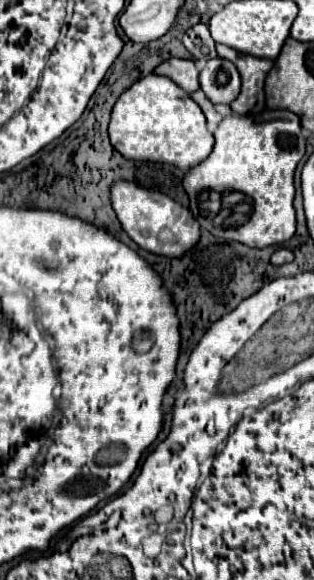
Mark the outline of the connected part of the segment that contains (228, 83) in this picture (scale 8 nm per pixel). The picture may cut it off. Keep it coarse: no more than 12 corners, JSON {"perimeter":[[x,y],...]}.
{"perimeter":[[209,59],[199,85],[211,103],[231,103],[241,87],[237,67]]}

